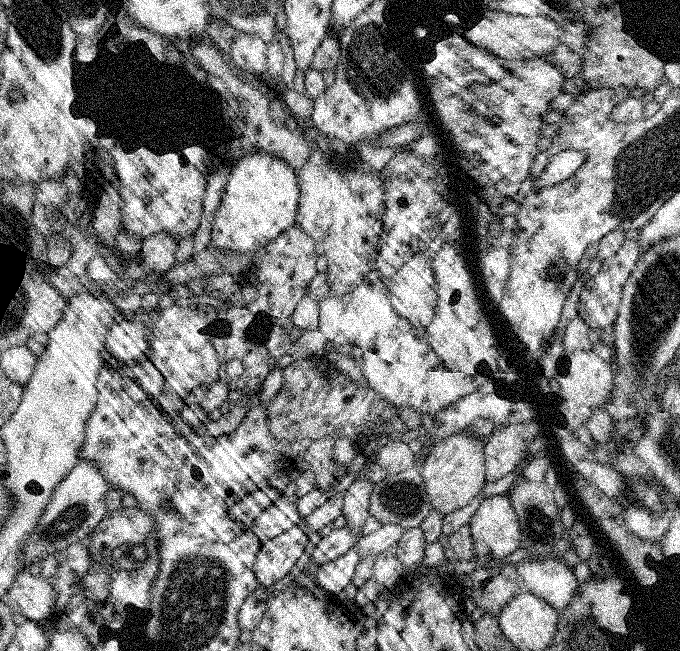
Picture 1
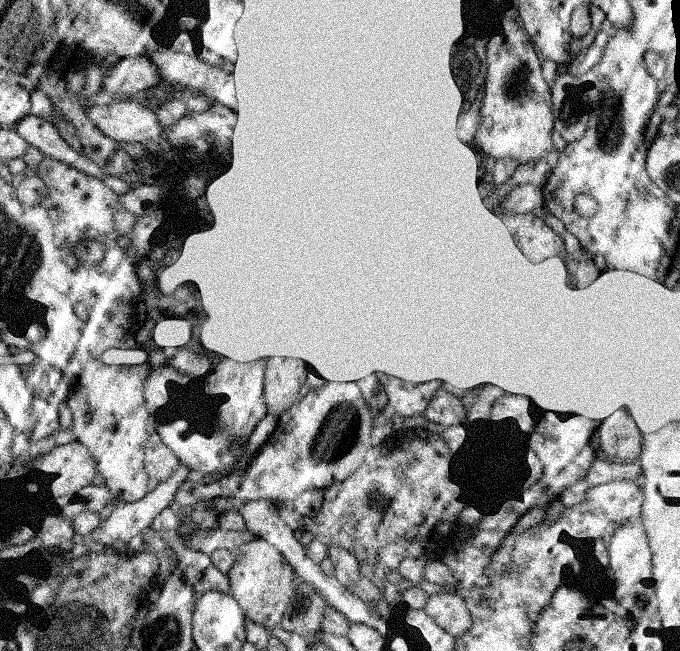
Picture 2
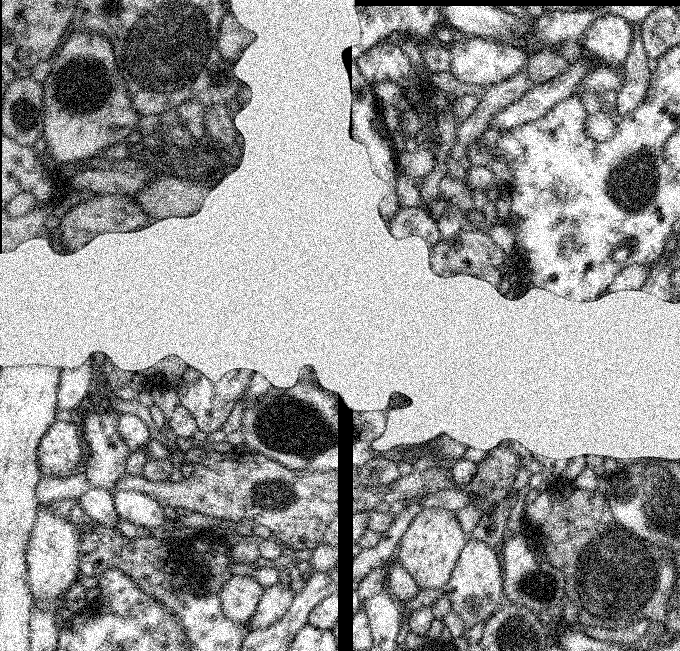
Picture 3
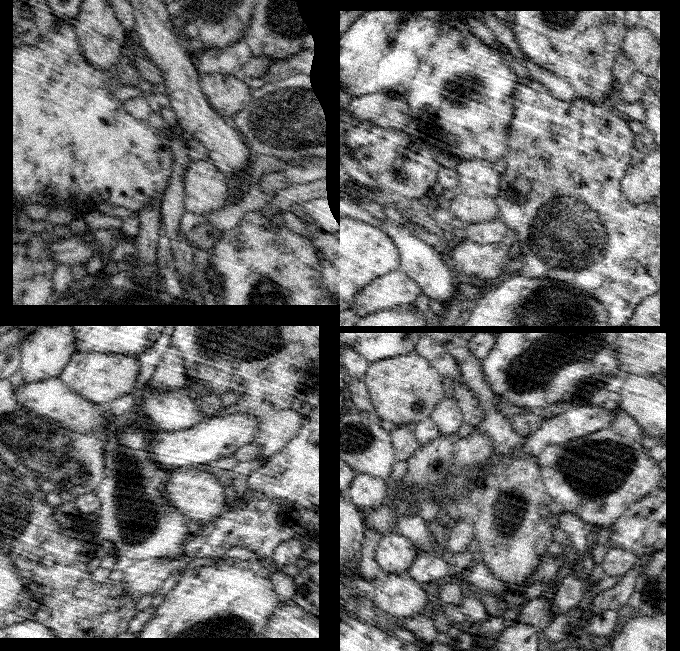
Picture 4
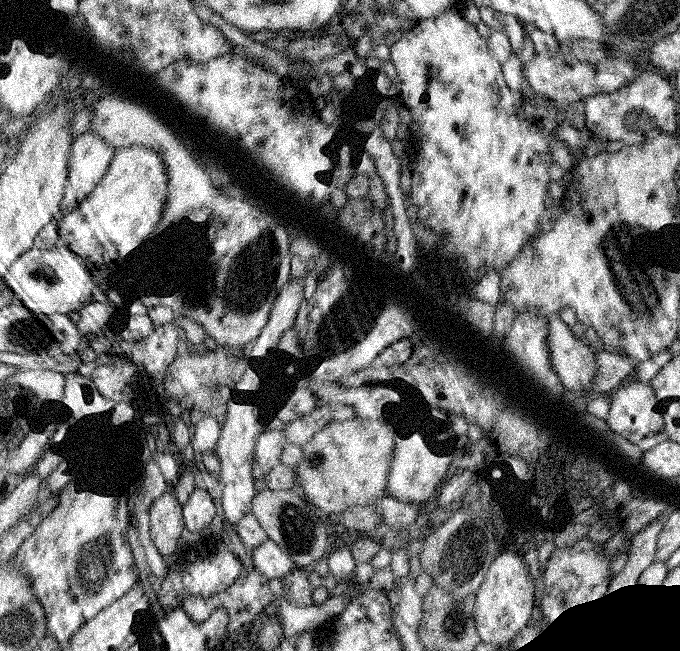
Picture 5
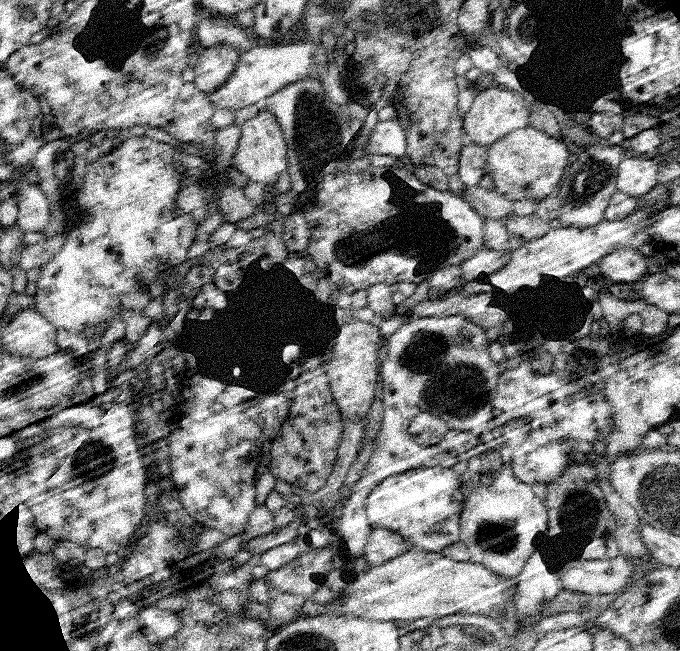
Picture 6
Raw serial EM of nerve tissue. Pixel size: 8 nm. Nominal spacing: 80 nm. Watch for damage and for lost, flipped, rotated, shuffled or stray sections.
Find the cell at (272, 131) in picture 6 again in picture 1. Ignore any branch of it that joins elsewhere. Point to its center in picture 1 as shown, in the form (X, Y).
(585, 380)

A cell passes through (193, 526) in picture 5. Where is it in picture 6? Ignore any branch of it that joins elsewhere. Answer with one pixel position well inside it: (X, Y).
(622, 262)

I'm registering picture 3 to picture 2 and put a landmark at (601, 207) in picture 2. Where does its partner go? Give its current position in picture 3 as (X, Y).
(12, 210)

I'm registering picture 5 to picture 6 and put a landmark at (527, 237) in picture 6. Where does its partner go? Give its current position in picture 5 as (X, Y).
(266, 437)

